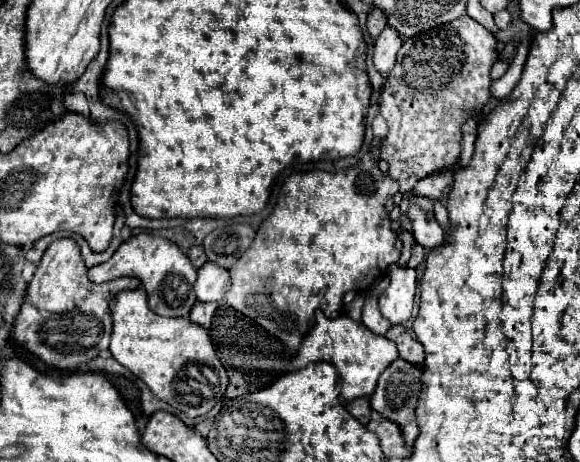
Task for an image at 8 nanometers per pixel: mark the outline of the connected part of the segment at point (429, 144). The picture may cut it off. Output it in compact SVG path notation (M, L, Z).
M460 16L458 20L432 28L428 32L416 34L404 40L402 50L398 52L398 62L382 88L380 94L380 114L388 122L388 134L382 140L380 156L390 164L390 178L400 184L400 192L410 192L418 180L452 170L462 154L462 126L472 116L472 112L492 100L492 76L490 68L498 60L498 40L492 32L480 26L470 16Z

